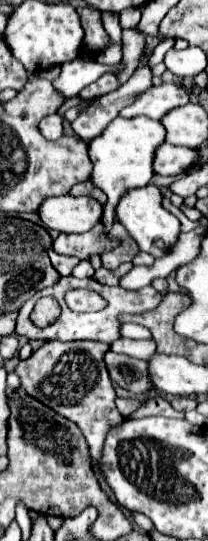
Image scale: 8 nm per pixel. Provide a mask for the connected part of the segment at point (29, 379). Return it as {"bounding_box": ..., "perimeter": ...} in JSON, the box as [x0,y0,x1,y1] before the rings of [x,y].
{"bounding_box":[16,341,124,463],"perimeter":[[[46,341],[38,351],[34,351],[28,359],[20,361],[20,365],[16,367],[22,389],[28,395],[36,397],[66,419],[78,423],[96,463],[106,433],[116,423],[124,421],[114,405],[116,393],[104,365],[104,353],[108,349],[110,345],[100,341]]]}

